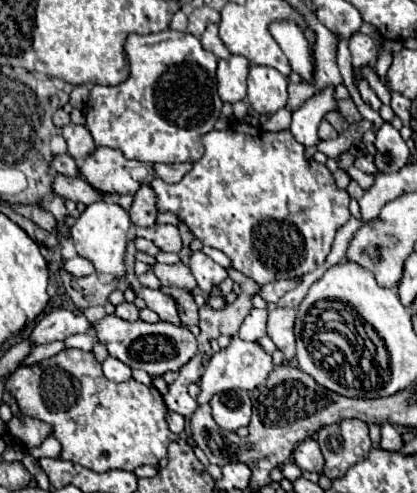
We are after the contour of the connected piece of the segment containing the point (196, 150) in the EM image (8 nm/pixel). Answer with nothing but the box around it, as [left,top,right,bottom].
[85,28,223,164]

